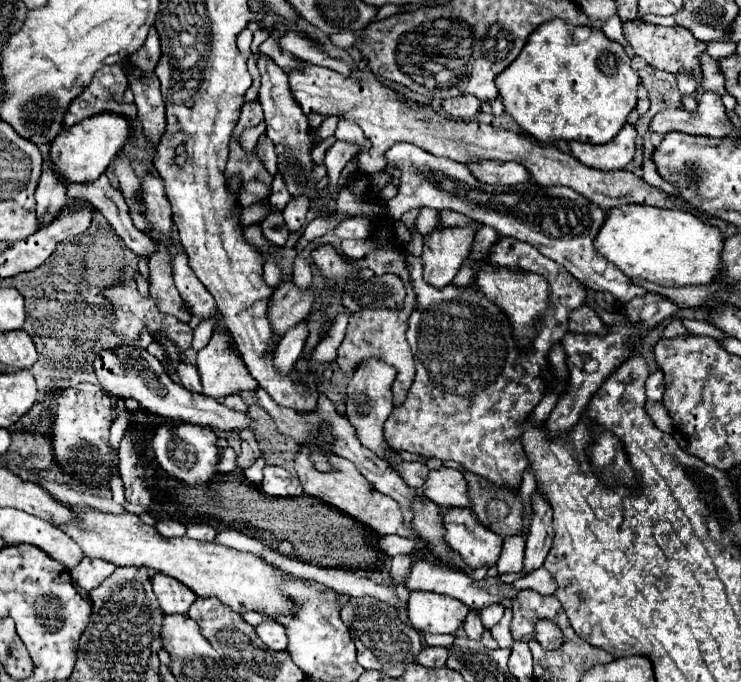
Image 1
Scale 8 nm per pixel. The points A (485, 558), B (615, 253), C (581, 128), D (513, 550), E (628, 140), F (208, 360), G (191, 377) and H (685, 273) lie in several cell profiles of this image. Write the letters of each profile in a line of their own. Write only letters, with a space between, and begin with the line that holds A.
A
B H
C
D
E
F
G

